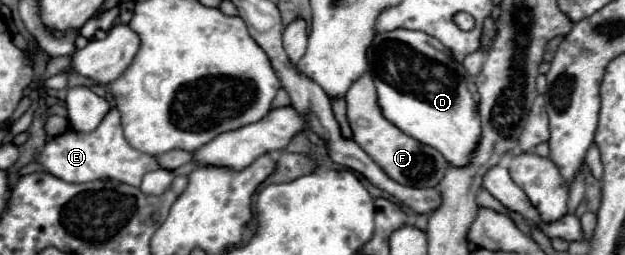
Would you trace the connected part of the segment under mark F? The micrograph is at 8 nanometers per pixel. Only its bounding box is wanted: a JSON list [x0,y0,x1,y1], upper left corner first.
[345,73,447,187]

